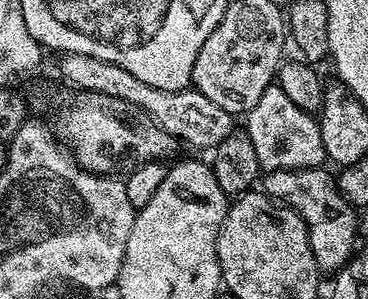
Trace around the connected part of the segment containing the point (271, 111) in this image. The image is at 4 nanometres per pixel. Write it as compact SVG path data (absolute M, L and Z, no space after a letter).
M273 83L266 87L266 91L262 91L262 99L254 103L246 115L246 121L246 130L261 170L319 169L325 164L319 120L296 106L279 85Z

